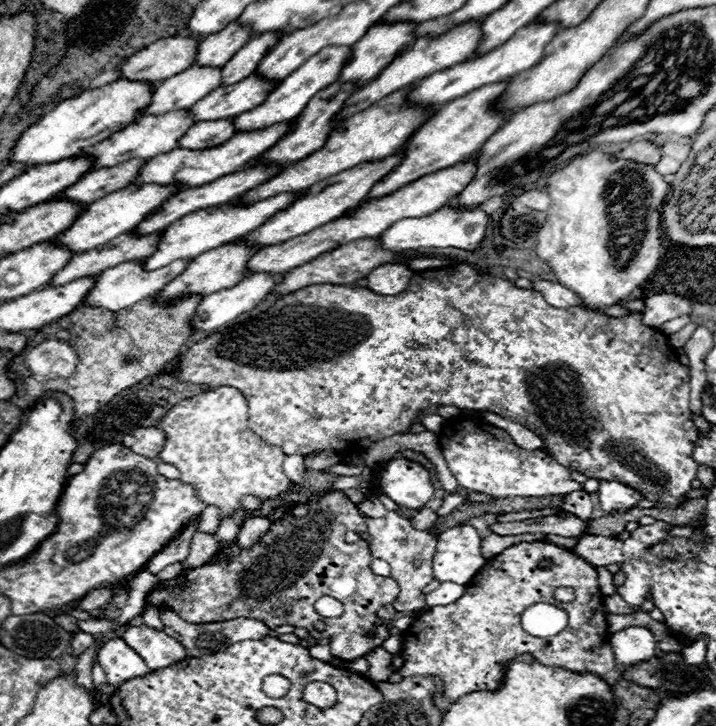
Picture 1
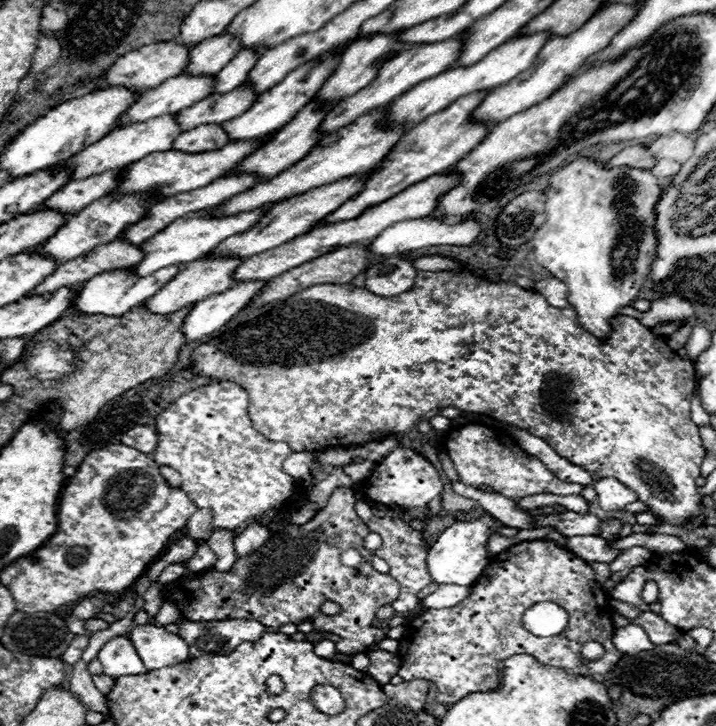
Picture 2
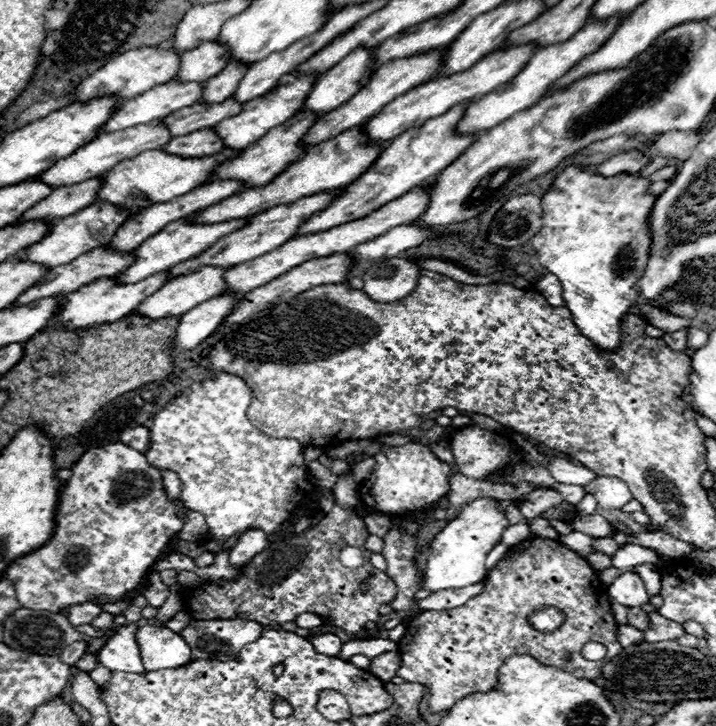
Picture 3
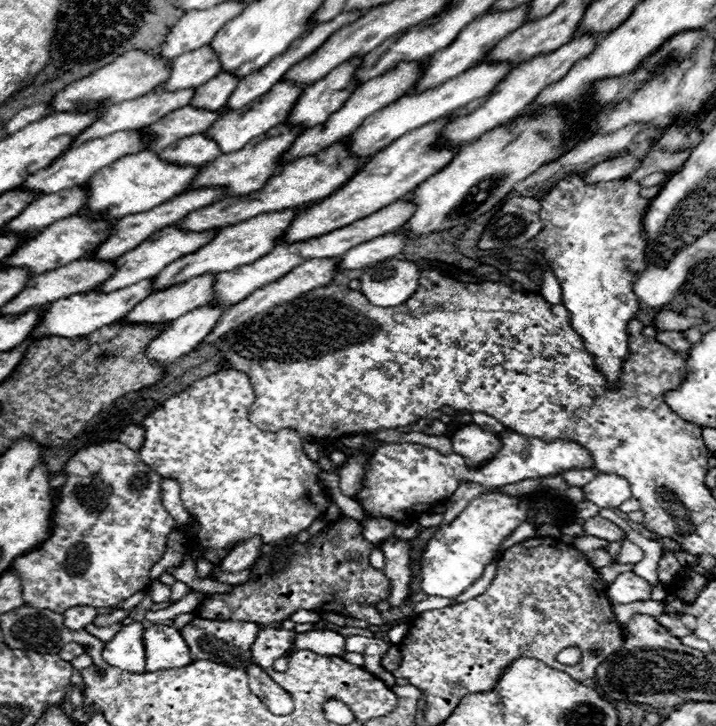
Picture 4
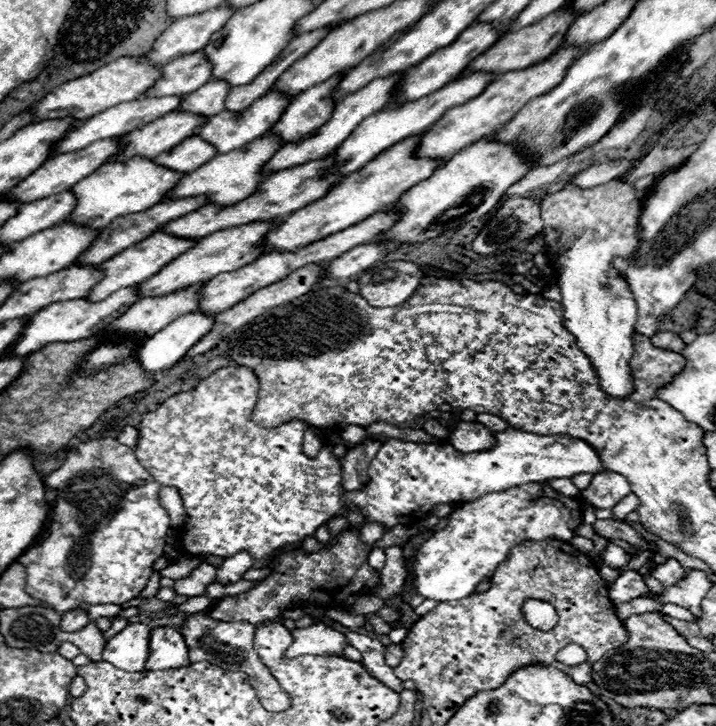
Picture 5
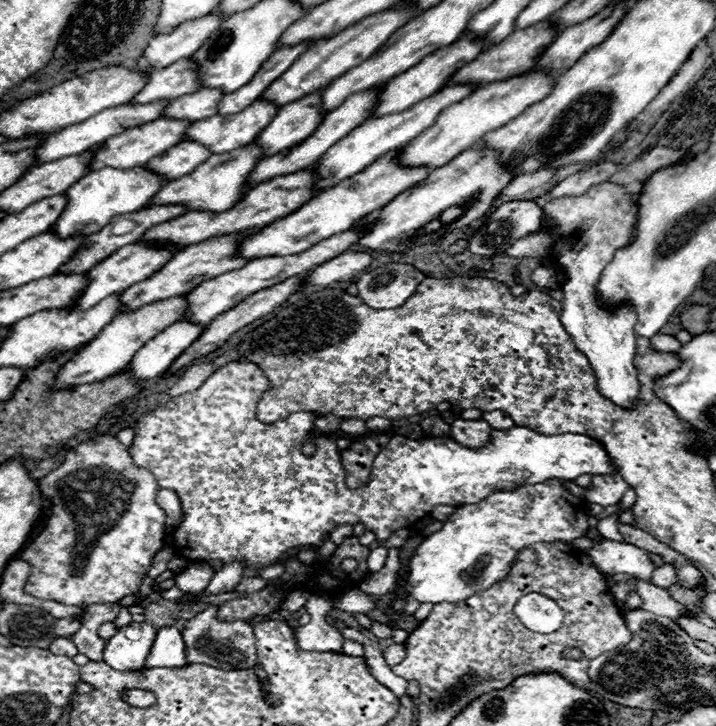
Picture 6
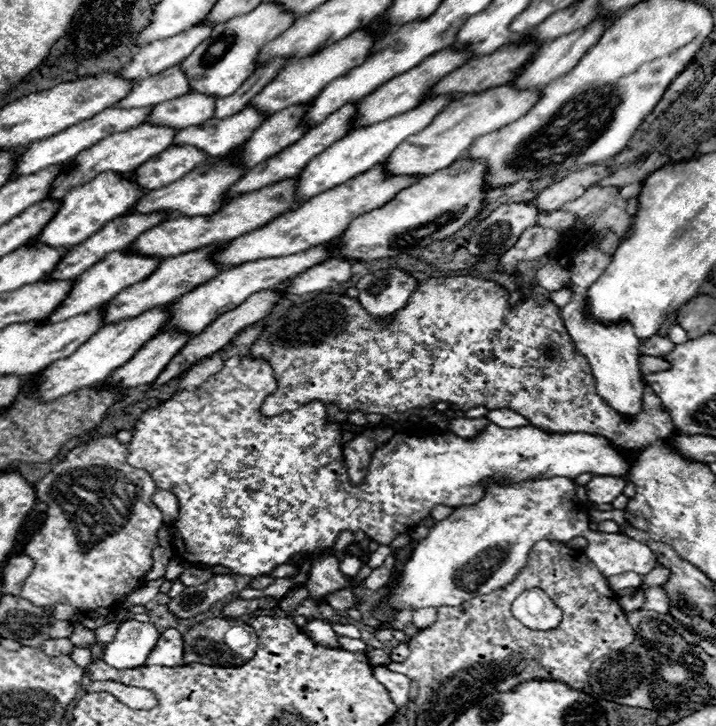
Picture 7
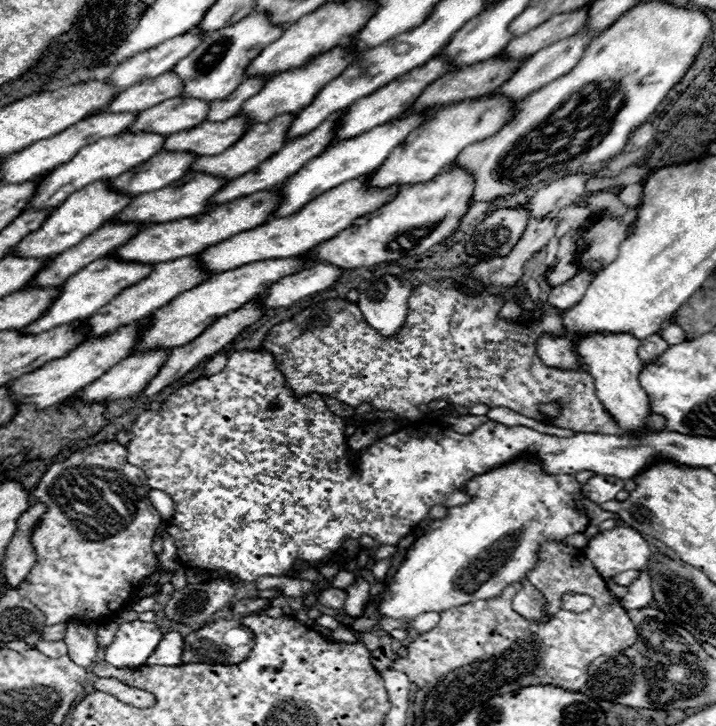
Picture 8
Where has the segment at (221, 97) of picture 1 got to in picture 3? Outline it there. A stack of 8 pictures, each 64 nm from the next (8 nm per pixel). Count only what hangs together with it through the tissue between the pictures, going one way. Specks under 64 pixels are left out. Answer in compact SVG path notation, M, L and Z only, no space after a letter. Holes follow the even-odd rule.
M228 98L224 106L202 106L198 102L194 106L188 106L186 110L178 110L170 114L170 118L164 118L162 124L168 128L170 138L176 138L176 136L186 136L202 128L212 128L220 120L236 116L240 110L242 106L238 106L232 98Z

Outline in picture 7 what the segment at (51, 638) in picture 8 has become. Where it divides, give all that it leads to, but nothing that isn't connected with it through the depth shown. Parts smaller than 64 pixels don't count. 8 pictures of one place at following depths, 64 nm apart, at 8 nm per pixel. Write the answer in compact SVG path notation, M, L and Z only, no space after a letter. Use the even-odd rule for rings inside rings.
M56 620L50 626L50 638L68 638L72 632L72 624L64 622L64 620Z

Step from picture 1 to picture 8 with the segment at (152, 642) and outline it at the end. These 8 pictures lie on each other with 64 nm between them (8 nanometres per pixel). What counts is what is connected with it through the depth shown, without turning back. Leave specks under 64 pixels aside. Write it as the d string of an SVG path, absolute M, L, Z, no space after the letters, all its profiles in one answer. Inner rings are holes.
M178 632L164 634L162 642L158 644L158 650L148 658L148 666L180 666L182 664L182 646L184 640Z

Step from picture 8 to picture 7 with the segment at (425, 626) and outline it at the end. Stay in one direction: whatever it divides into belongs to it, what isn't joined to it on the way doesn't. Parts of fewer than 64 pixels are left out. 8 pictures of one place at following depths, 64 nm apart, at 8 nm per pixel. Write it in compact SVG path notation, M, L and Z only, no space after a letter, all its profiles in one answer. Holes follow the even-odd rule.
M416 610L414 616L412 616L412 624L414 624L418 630L430 628L436 620L438 620L438 612L436 612L436 610Z

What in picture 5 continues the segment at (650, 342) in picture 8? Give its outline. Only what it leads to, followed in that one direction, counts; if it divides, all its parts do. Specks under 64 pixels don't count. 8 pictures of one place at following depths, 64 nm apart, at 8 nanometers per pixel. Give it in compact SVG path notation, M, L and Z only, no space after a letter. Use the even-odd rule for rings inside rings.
M658 332L654 334L654 338L650 338L654 346L664 348L664 350L672 350L672 352L680 352L686 344L682 342L682 338L674 332Z

